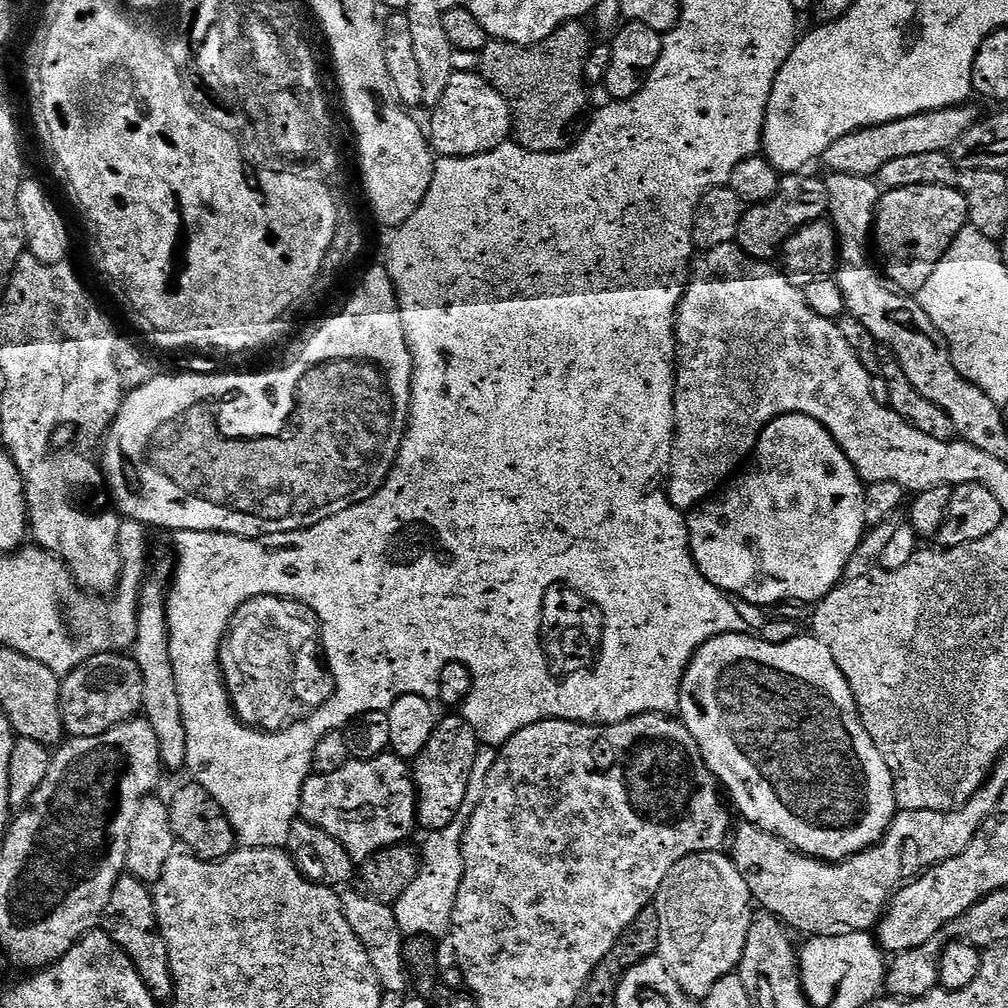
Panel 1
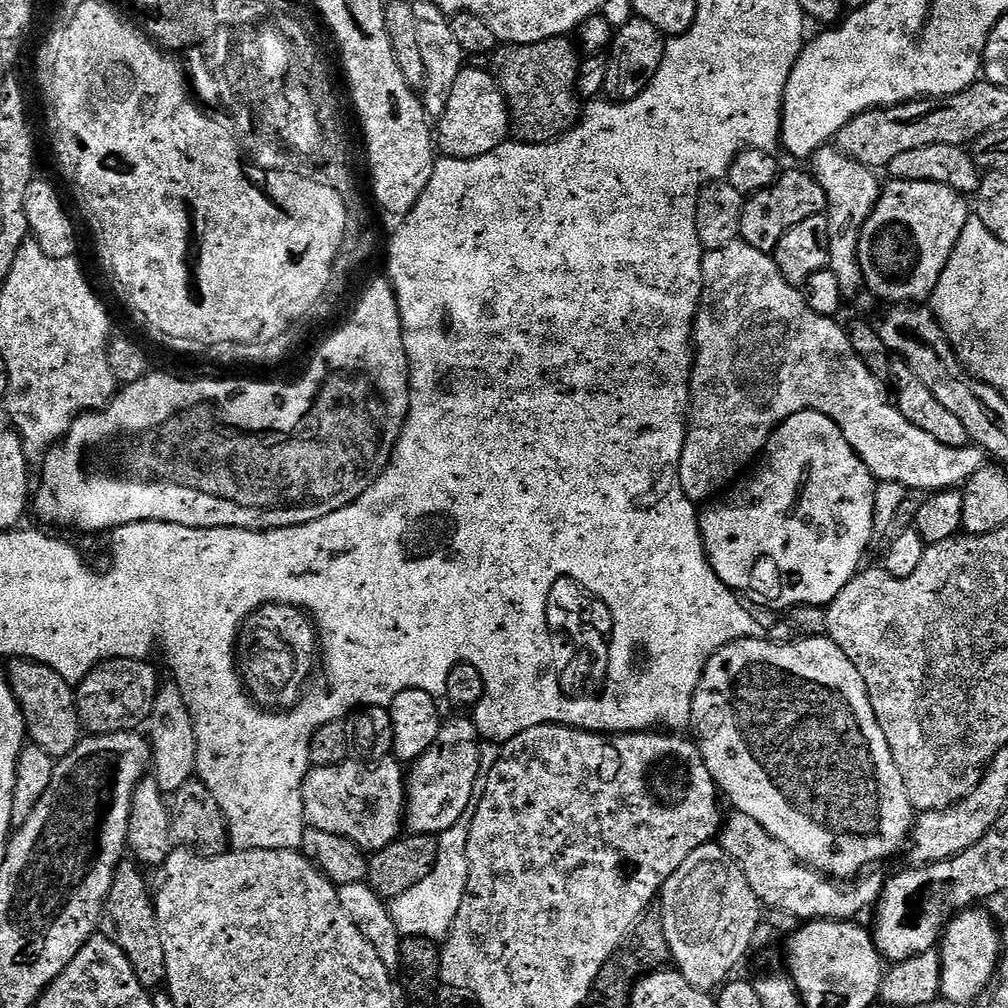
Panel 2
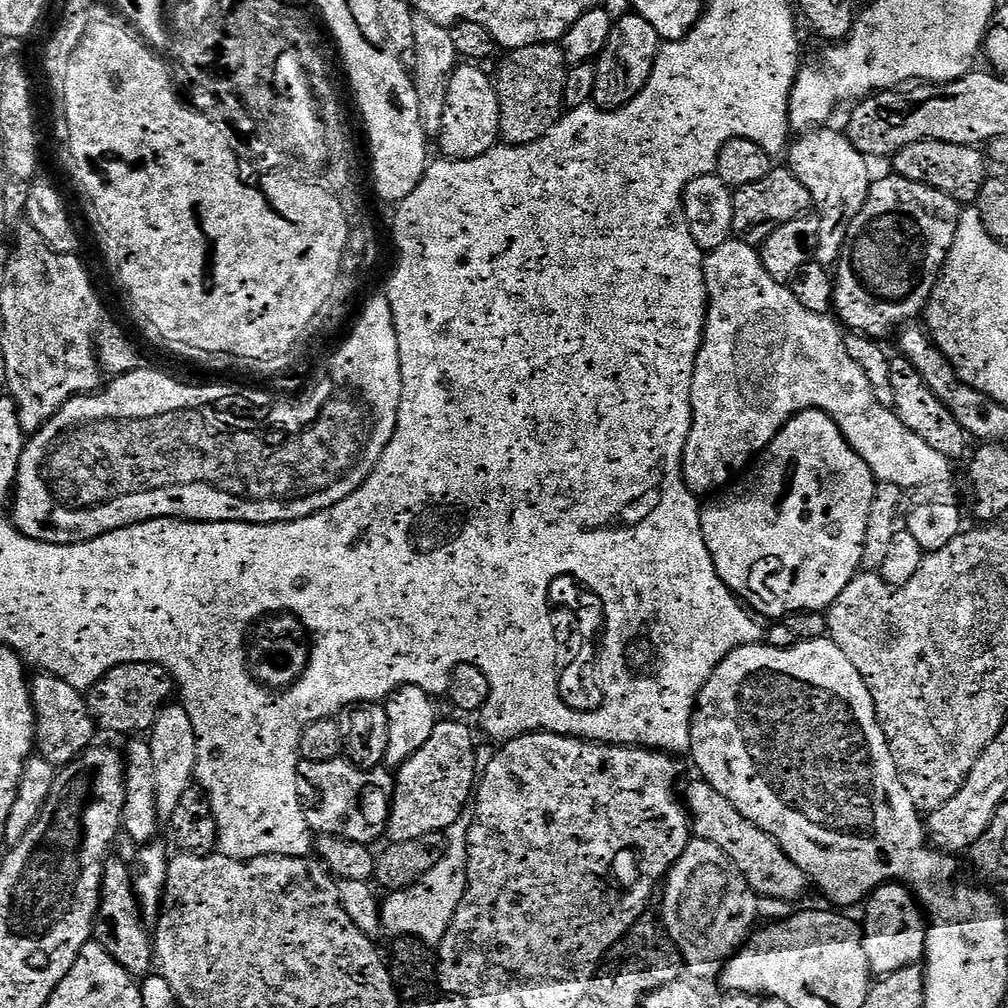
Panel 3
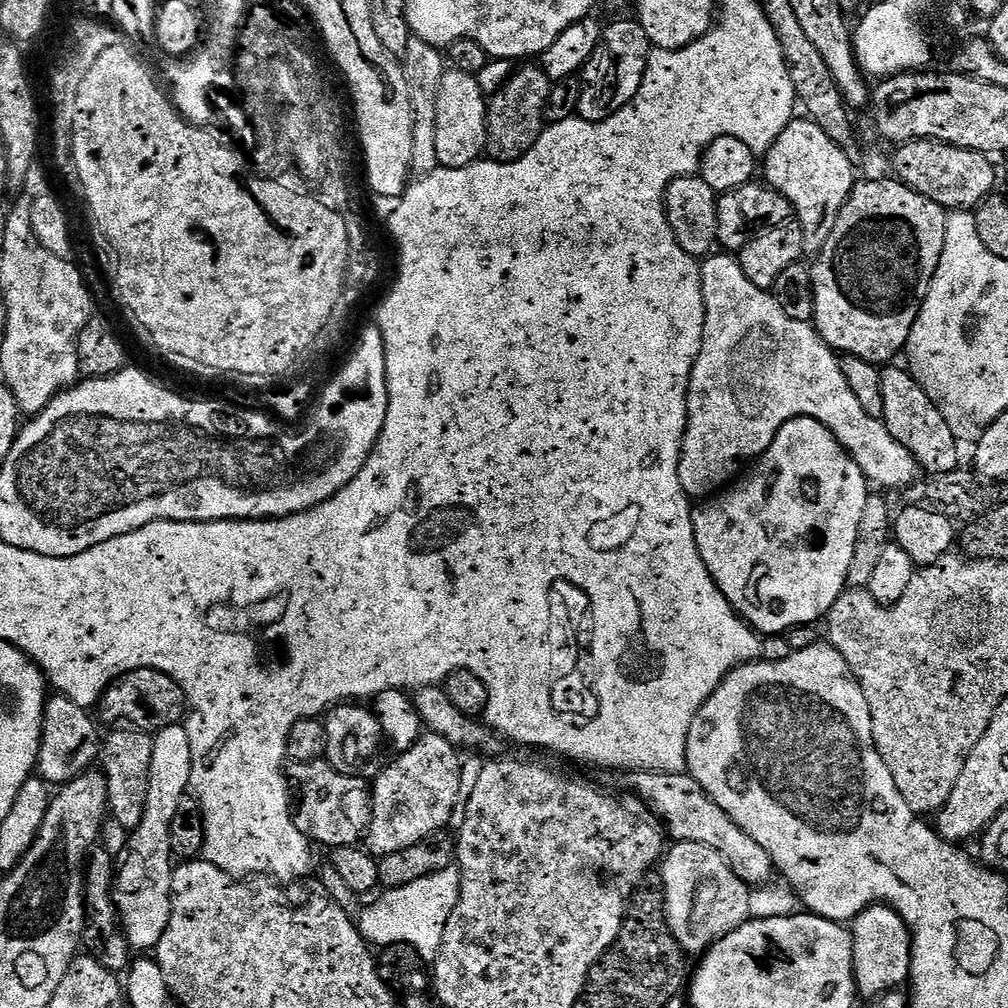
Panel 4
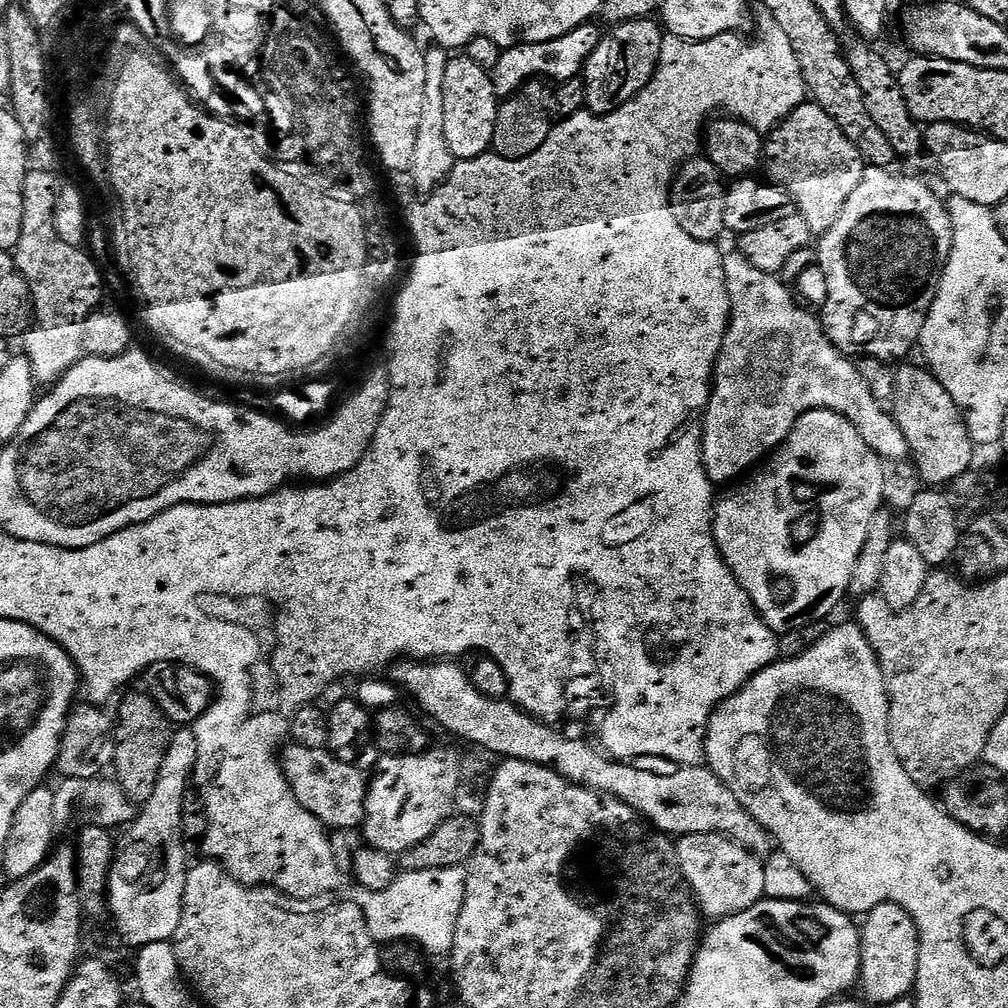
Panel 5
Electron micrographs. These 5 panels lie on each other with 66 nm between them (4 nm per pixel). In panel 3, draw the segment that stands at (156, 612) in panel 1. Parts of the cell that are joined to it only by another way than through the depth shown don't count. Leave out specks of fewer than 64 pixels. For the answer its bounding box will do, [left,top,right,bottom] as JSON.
[148,703,196,821]

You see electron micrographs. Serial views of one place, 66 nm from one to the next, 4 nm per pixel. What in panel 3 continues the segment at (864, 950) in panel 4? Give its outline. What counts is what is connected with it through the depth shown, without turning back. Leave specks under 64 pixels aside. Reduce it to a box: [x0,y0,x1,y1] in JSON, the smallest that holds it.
[862,883,928,977]

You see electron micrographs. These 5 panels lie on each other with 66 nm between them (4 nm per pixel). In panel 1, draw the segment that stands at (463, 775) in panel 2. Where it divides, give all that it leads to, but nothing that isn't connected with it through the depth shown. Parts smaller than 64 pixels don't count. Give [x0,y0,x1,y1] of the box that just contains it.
[414,715,478,832]

